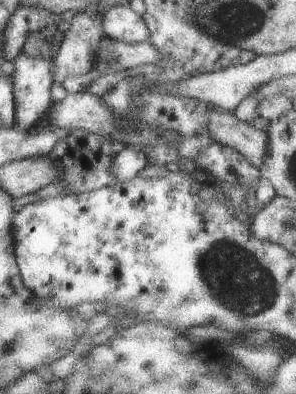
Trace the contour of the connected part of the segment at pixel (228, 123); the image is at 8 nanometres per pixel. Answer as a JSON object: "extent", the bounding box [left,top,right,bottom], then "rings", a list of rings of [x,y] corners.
{"extent":[207,106,269,169],"rings":[[[217,106],[207,115],[207,127],[214,142],[234,148],[257,169],[263,167],[269,145],[269,135],[265,131],[239,121],[232,112],[223,111]]]}

